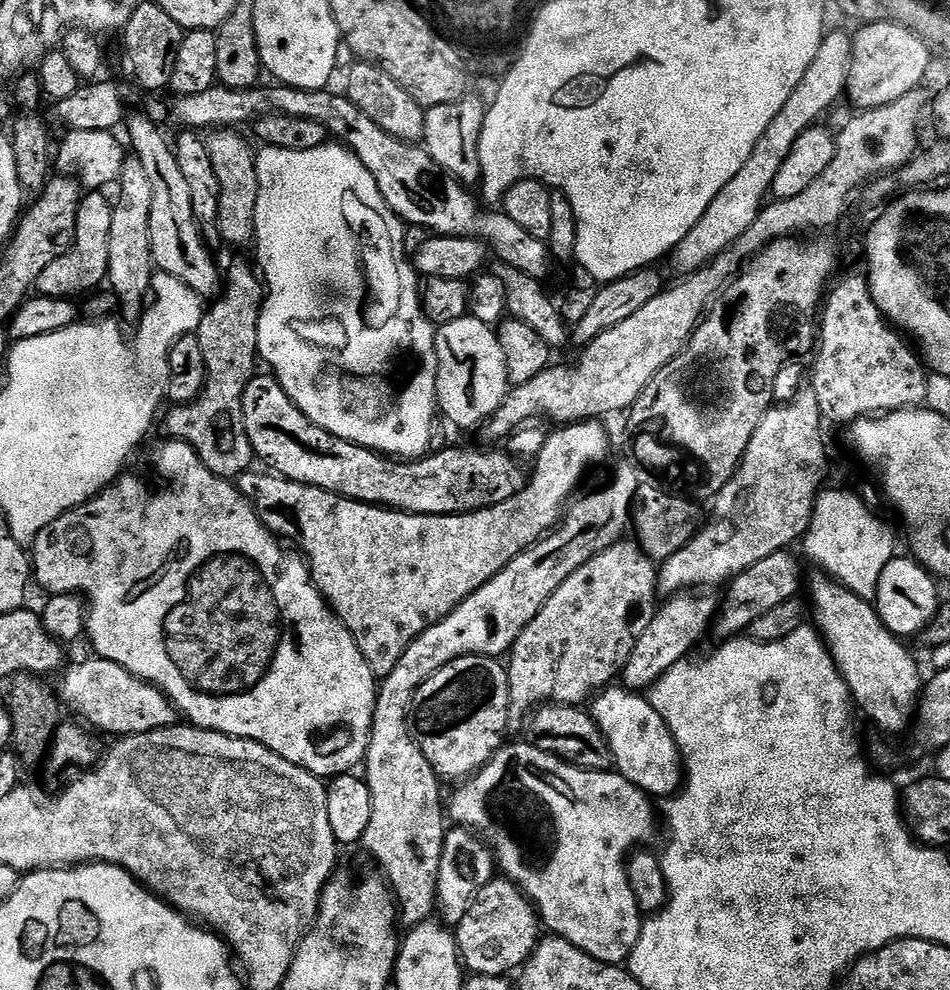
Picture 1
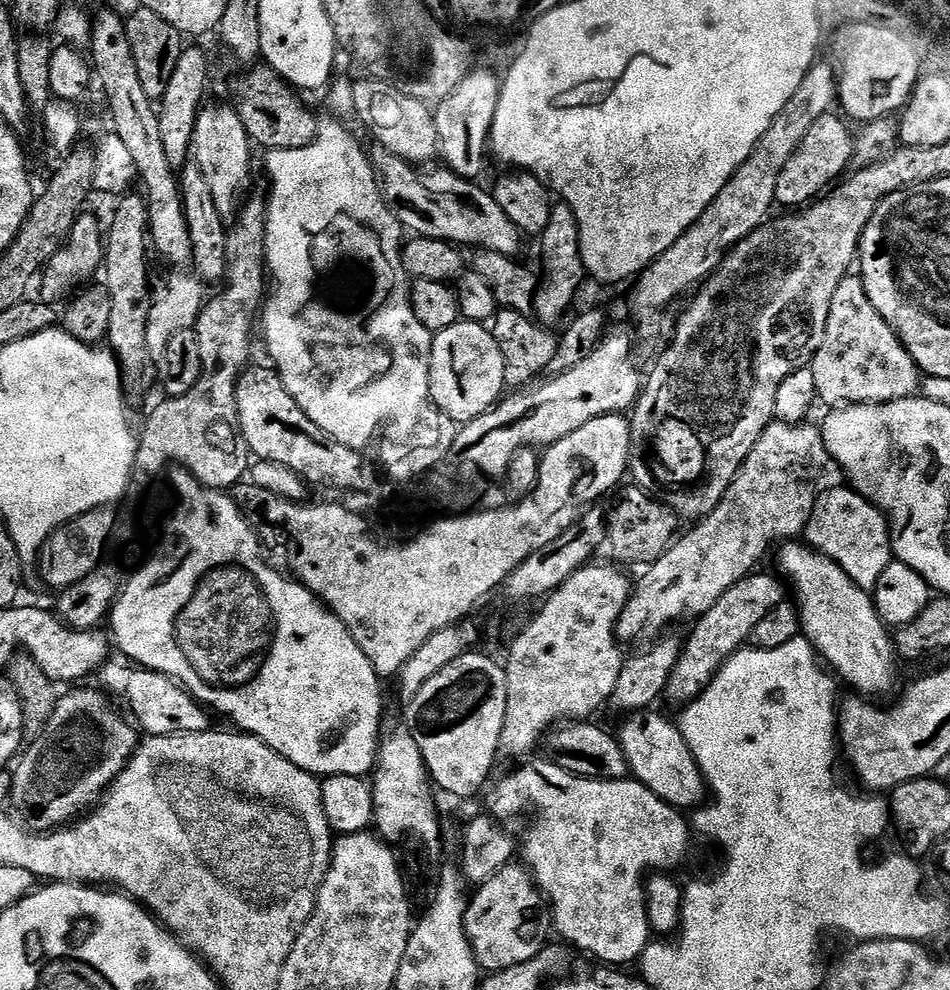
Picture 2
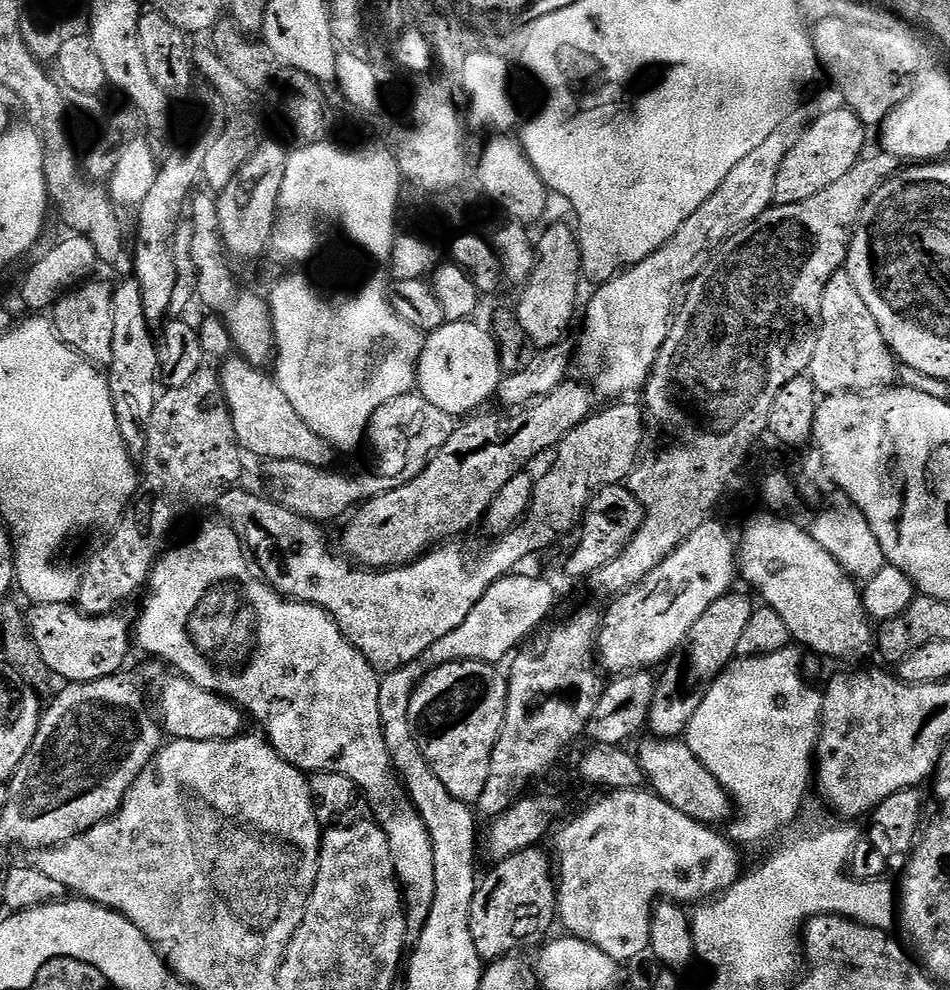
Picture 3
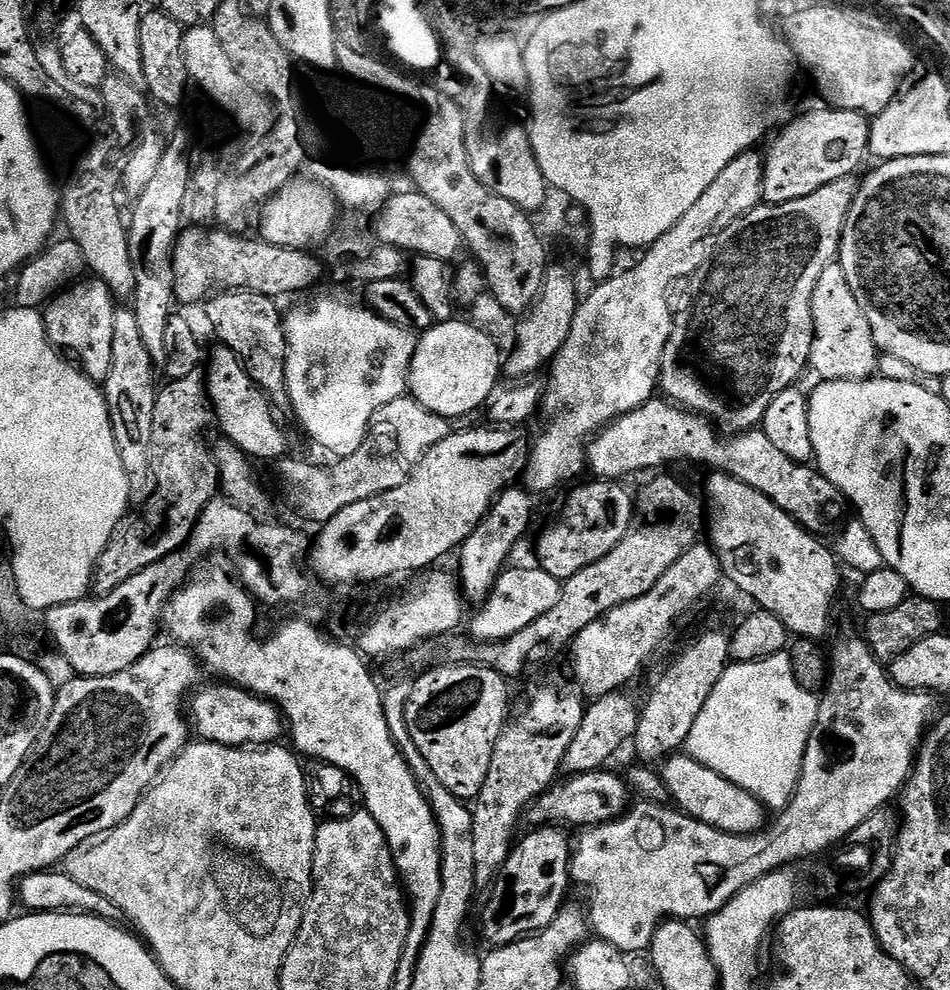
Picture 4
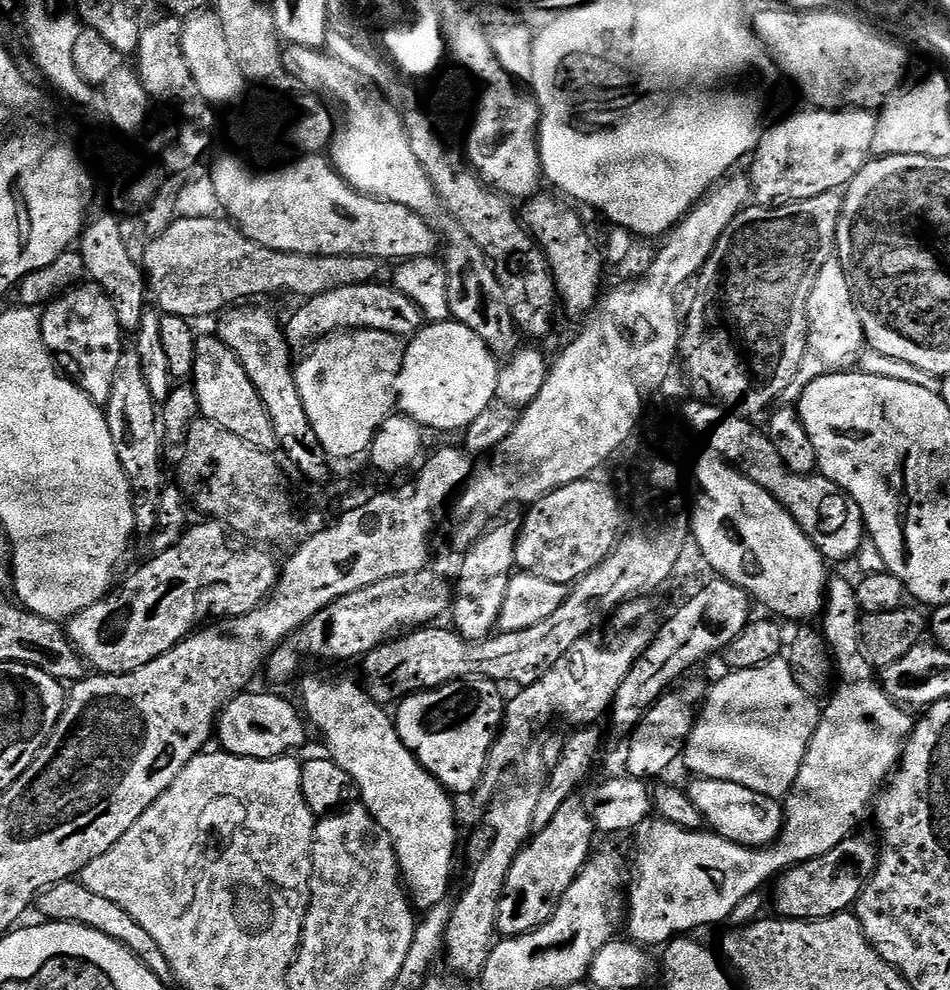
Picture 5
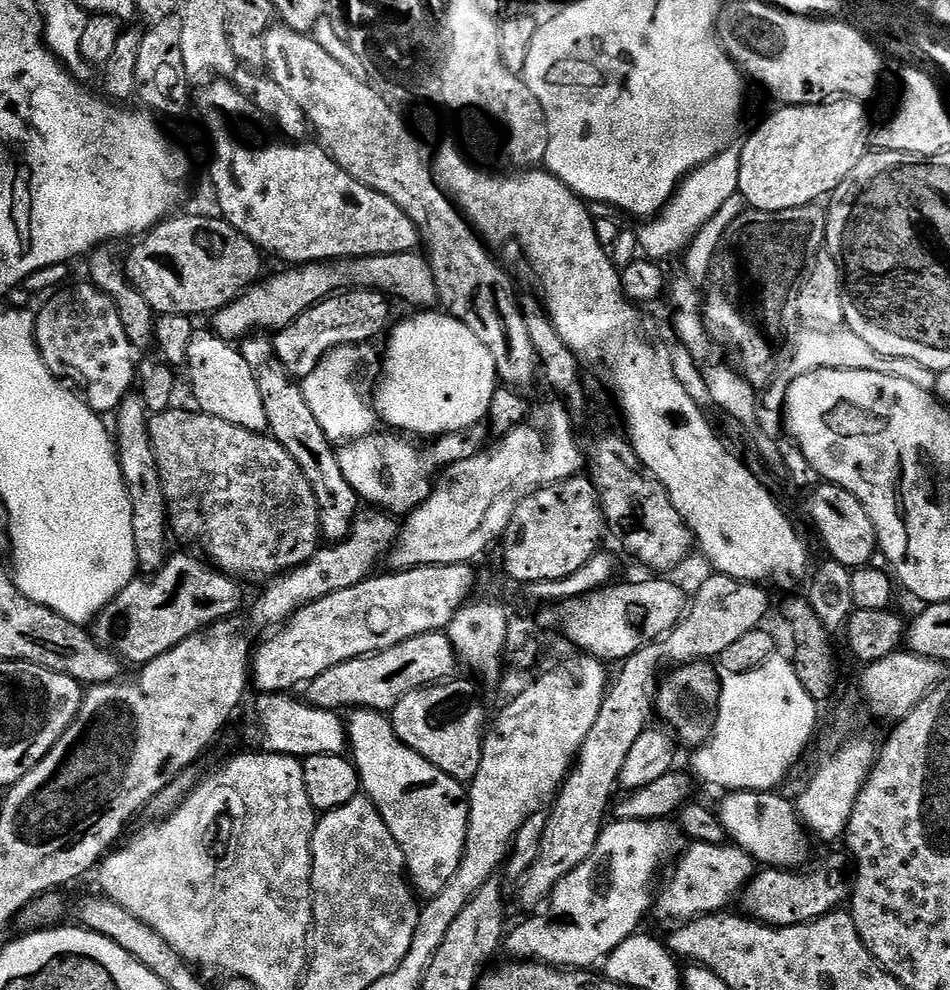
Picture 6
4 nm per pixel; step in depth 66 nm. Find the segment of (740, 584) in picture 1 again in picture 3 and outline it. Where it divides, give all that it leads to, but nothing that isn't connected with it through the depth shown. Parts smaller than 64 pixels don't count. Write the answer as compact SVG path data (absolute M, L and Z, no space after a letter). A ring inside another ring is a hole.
M733 590L718 598L718 602L714 602L714 606L710 606L710 610L706 610L698 622L694 622L690 634L686 634L686 642L682 642L680 649L663 665L664 673L659 673L654 702L648 715L647 727L650 732L652 728L653 737L683 737L713 682L737 659L738 642L744 627L750 623L754 607L753 597L748 596Z

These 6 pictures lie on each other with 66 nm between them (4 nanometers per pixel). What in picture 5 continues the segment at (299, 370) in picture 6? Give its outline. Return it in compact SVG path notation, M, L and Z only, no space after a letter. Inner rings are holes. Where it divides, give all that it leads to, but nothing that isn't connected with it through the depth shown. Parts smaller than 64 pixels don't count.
M361 282L354 286L342 286L338 290L330 290L326 294L309 296L301 304L304 305L283 325L284 333L292 346L311 345L321 336L341 331L345 326L373 328L401 338L410 338L426 324L422 310L418 310L414 301L406 298L406 294L402 294L402 290L392 287L388 282L384 282L384 284Z

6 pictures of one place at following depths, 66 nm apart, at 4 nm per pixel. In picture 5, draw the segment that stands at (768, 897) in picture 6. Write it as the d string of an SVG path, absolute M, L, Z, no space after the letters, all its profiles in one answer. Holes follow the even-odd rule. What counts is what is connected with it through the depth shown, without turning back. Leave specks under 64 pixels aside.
M853 834L826 854L780 873L774 881L776 908L786 920L817 920L849 911L876 869L878 848L861 834Z

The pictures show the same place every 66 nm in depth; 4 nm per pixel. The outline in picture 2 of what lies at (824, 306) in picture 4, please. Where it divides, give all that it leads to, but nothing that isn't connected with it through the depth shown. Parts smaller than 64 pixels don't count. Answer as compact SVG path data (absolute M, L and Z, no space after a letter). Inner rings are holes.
M849 274L830 298L830 314L826 318L826 334L816 357L810 365L814 374L814 386L819 403L827 406L843 406L846 404L884 404L888 400L901 400L907 396L917 395L921 387L922 373L916 367L912 355L904 349L904 343L894 334L894 330L874 310L874 302L864 289L859 275Z

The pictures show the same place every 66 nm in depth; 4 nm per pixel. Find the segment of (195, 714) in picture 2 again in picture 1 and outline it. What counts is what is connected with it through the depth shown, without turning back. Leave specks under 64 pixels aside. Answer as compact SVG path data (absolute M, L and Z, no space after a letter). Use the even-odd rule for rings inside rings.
M91 659L84 660L73 668L65 667L59 677L60 686L58 685L61 705L67 711L69 708L70 711L77 712L81 716L77 717L89 729L100 734L109 732L112 738L123 738L153 732L159 728L170 728L177 723L178 711L161 688L130 674L130 670L118 666L118 662Z

